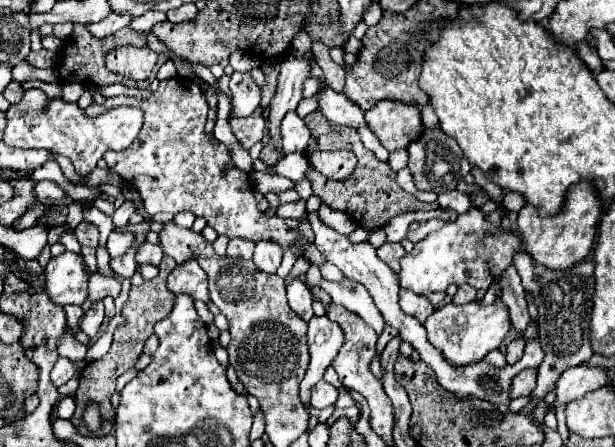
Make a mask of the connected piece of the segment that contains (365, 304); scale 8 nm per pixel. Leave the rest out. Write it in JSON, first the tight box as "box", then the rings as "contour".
{"box":[306,265,385,335],"contour":[[[314,265],[309,268],[306,276],[308,284],[323,287],[335,303],[347,307],[349,311],[353,311],[361,319],[365,319],[365,323],[369,323],[377,331],[377,335],[383,331],[385,321],[383,321],[381,313],[375,309],[369,293],[363,289],[363,285],[347,278],[339,282],[326,281]]]}

